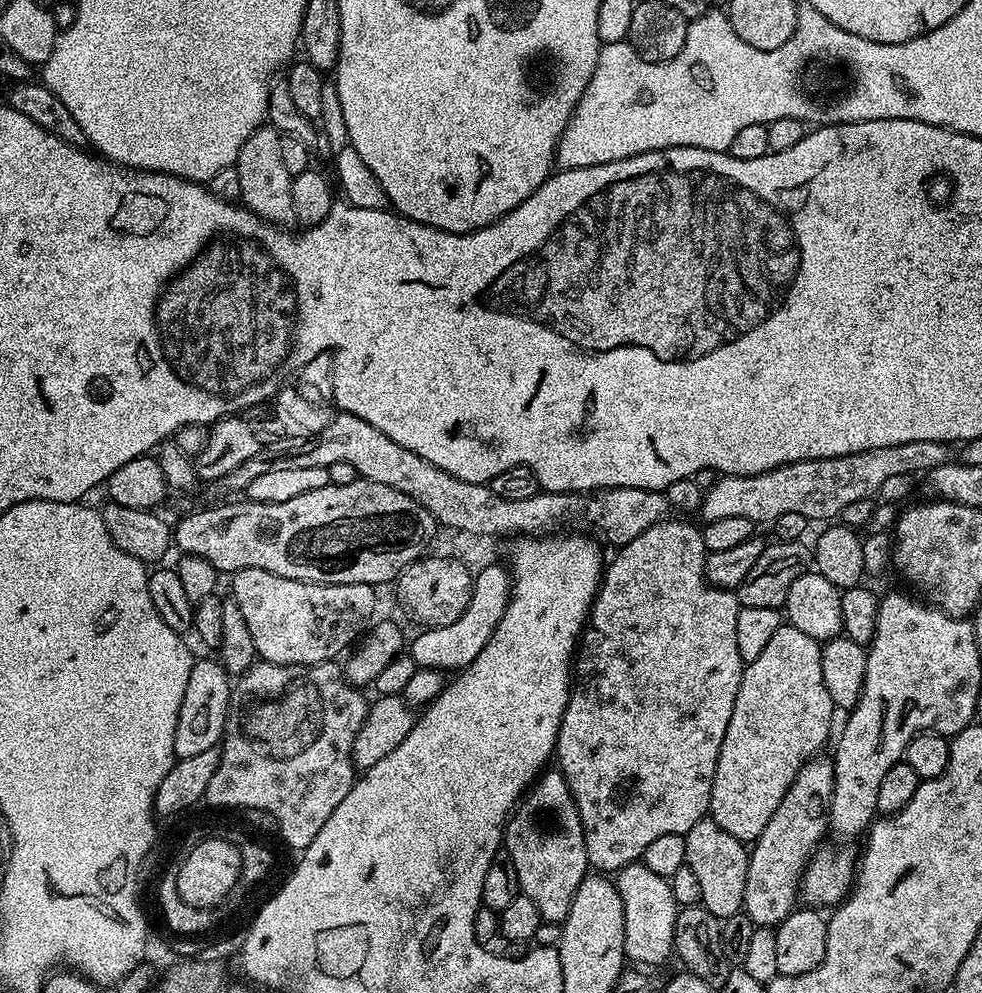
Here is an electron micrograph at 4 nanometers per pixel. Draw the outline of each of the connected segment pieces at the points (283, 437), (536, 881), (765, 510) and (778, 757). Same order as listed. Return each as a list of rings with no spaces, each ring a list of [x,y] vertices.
[[[257,406],[243,414],[223,416],[207,429],[206,446],[195,457],[196,475],[201,481],[223,481],[231,472],[246,462],[257,459],[271,444],[284,444],[292,436],[288,423],[278,415],[275,406]]]
[[[559,770],[545,771],[524,793],[518,807],[508,818],[504,829],[503,847],[506,849],[507,859],[512,861],[514,874],[518,874],[520,892],[526,898],[530,898],[530,902],[534,902],[534,906],[538,906],[541,921],[545,925],[563,925],[566,914],[570,914],[570,902],[574,902],[574,894],[578,890],[578,886],[590,872],[590,865],[586,858],[582,820],[578,814],[576,798],[572,795],[563,772]]]
[[[942,440],[938,442],[902,442],[898,446],[871,448],[865,452],[851,452],[834,458],[799,460],[793,464],[783,464],[774,470],[753,476],[721,475],[713,481],[712,487],[705,491],[698,516],[699,519],[702,518],[701,521],[704,524],[718,522],[718,518],[750,518],[753,525],[768,526],[781,514],[802,514],[810,522],[816,522],[816,520],[832,522],[839,517],[842,510],[846,510],[846,506],[850,506],[850,502],[872,500],[879,493],[882,482],[895,478],[898,474],[915,477],[917,474],[929,472],[938,466],[949,463],[948,448],[949,445]]]
[[[784,622],[762,654],[744,669],[730,726],[722,738],[708,807],[710,819],[734,838],[755,842],[760,837],[800,767],[828,740],[834,705],[822,682],[821,647],[821,641]]]

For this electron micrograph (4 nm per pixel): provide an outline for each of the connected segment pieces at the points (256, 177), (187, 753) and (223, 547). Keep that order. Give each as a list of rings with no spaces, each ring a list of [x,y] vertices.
[[[261,126],[246,138],[244,145],[238,150],[235,162],[238,170],[238,186],[240,187],[239,203],[265,220],[277,226],[292,226],[297,223],[294,214],[294,194],[292,193],[292,175],[282,163],[282,135],[271,126]]]
[[[212,658],[212,660],[197,659],[190,670],[190,682],[186,682],[186,694],[182,698],[182,710],[178,710],[178,730],[174,734],[174,750],[179,758],[190,758],[193,754],[202,754],[202,750],[210,750],[217,747],[221,743],[224,735],[224,726],[228,722],[228,705],[230,703],[230,677],[224,671],[224,665],[220,663],[219,659]]]
[[[356,479],[350,482],[350,486],[334,486],[327,484],[322,490],[310,490],[306,494],[298,494],[298,498],[290,498],[287,502],[254,502],[247,498],[236,500],[233,504],[220,504],[217,508],[204,508],[201,512],[192,512],[189,516],[181,518],[174,524],[174,544],[181,553],[197,556],[210,566],[214,566],[217,573],[231,574],[241,572],[244,568],[257,568],[258,570],[270,570],[270,574],[278,574],[282,578],[294,578],[295,580],[307,580],[309,584],[370,584],[381,586],[387,582],[395,581],[403,568],[421,559],[429,551],[428,543],[436,536],[438,525],[436,519],[414,498],[402,494],[396,488],[386,486],[382,482],[370,482],[369,480]]]

